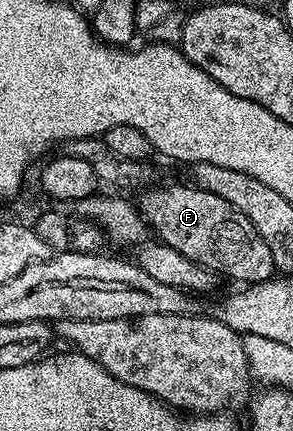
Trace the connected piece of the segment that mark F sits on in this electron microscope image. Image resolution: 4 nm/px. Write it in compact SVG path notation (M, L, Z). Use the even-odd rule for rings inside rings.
M177 183L174 187L160 187L154 185L140 192L139 210L145 216L145 222L151 228L160 242L166 243L171 249L183 253L185 257L191 257L199 265L209 268L218 276L226 275L229 279L238 279L241 285L248 285L259 282L267 282L274 278L277 267L272 260L271 250L267 247L267 242L256 231L255 225L239 211L232 207L227 201L215 193L204 191L196 185L184 187Z

